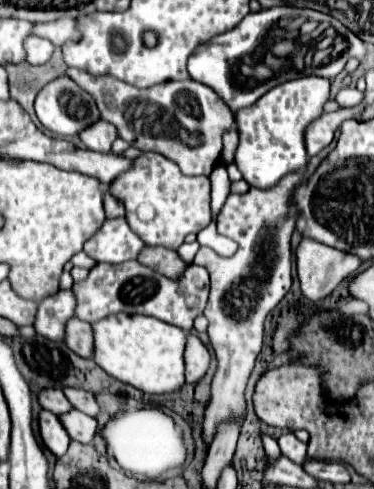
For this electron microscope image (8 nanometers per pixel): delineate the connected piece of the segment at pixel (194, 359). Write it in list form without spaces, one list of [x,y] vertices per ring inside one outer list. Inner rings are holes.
[[[187,334],[185,344],[185,382],[199,382],[209,368],[209,352],[195,334]]]

